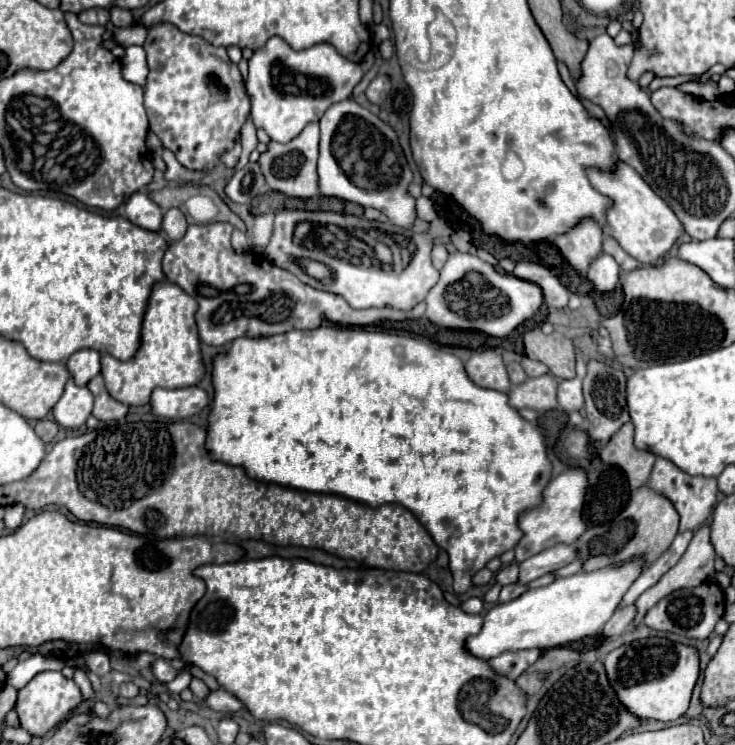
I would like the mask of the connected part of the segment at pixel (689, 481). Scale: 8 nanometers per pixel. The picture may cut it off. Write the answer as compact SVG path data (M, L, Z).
M657 458L651 478L649 478L649 488L653 488L657 494L671 500L671 504L675 506L675 510L679 514L679 532L697 530L697 528L701 528L701 524L707 524L713 514L713 508L717 504L717 480L715 478L689 476L665 458Z

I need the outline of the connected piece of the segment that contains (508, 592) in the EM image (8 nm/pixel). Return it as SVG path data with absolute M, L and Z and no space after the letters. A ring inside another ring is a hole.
M521 584L503 586L503 588L501 588L501 594L499 594L499 602L509 602L509 600L521 596L525 590L527 590L527 586L521 586Z

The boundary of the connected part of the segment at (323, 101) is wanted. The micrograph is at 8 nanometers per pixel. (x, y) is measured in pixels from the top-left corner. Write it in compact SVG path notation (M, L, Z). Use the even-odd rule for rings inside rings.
M273 36L263 50L255 50L249 60L247 92L251 98L251 118L271 140L289 142L309 122L317 122L325 110L351 96L363 78L359 64L345 60L331 44L315 44L305 50L293 50L283 38Z

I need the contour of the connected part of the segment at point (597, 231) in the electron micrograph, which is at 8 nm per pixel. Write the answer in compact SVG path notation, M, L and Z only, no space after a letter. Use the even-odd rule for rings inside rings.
M593 220L579 222L573 230L569 230L563 236L557 236L555 240L561 254L567 258L567 262L577 270L581 276L589 270L589 264L603 252L603 230Z

